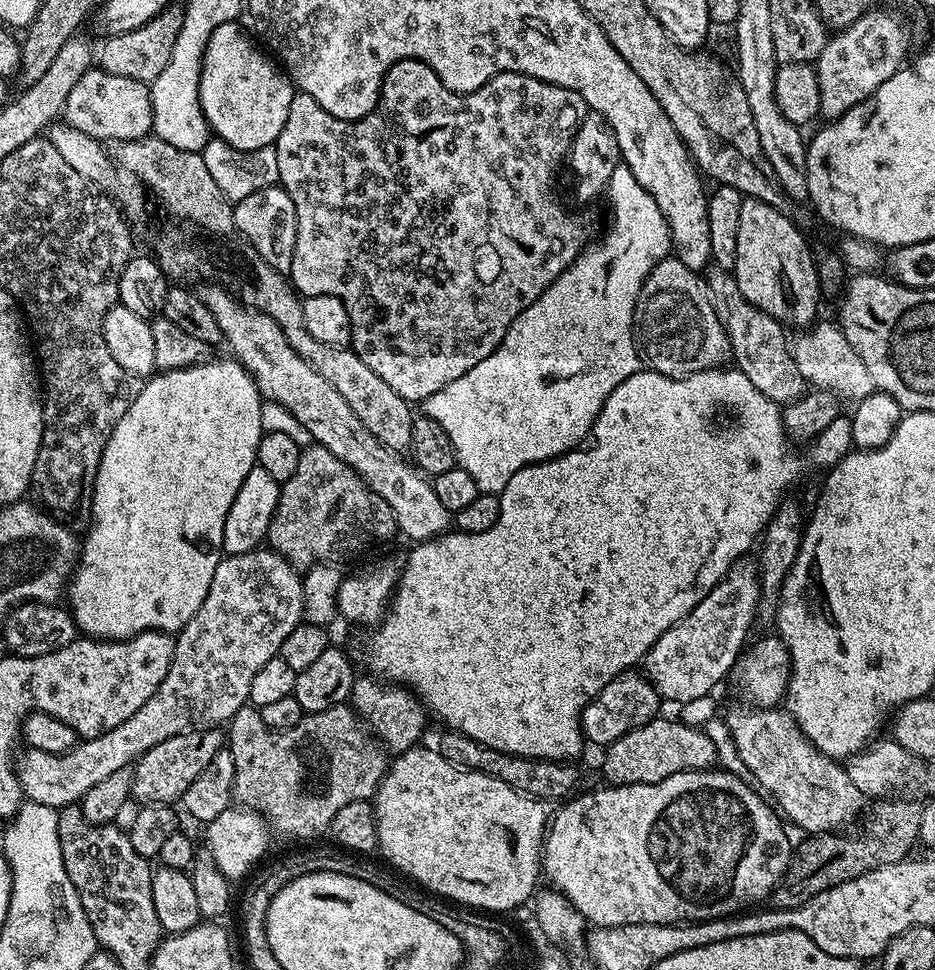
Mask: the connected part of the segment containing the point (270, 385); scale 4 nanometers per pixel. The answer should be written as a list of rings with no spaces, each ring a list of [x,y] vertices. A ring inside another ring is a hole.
[[[212,282],[209,285],[209,288],[199,289],[198,294],[202,302],[210,306],[210,314],[214,314],[218,326],[222,326],[223,343],[232,351],[229,353],[252,376],[261,397],[286,406],[286,410],[306,426],[315,443],[349,464],[372,492],[386,502],[388,511],[396,516],[397,529],[405,532],[412,542],[431,540],[443,533],[449,527],[450,513],[442,502],[438,502],[438,494],[434,494],[431,483],[401,453],[391,452],[362,426],[362,422],[358,422],[354,410],[346,406],[342,394],[334,390],[332,383],[322,378],[306,358],[294,354],[294,346],[286,342],[286,336],[272,318],[241,304],[219,284]]]

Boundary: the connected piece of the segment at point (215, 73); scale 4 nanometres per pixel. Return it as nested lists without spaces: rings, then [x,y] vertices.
[[[236,20],[222,22],[210,34],[200,60],[200,108],[209,129],[234,149],[275,145],[282,126],[286,126],[294,95],[291,79],[252,45],[253,37],[246,28],[245,32]]]

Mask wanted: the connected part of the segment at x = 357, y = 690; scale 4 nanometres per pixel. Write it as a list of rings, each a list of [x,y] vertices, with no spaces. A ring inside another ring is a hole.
[[[360,674],[356,677],[350,697],[352,711],[371,729],[389,753],[399,754],[417,747],[423,741],[420,739],[424,736],[424,727],[430,721],[429,713],[420,703],[420,698],[403,686],[389,686],[371,675],[368,676]]]

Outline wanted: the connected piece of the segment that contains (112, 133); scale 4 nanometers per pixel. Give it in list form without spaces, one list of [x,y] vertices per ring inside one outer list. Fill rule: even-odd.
[[[92,66],[66,98],[62,120],[101,142],[140,140],[152,132],[152,93],[143,80],[122,78],[122,74],[110,74],[105,68]]]

